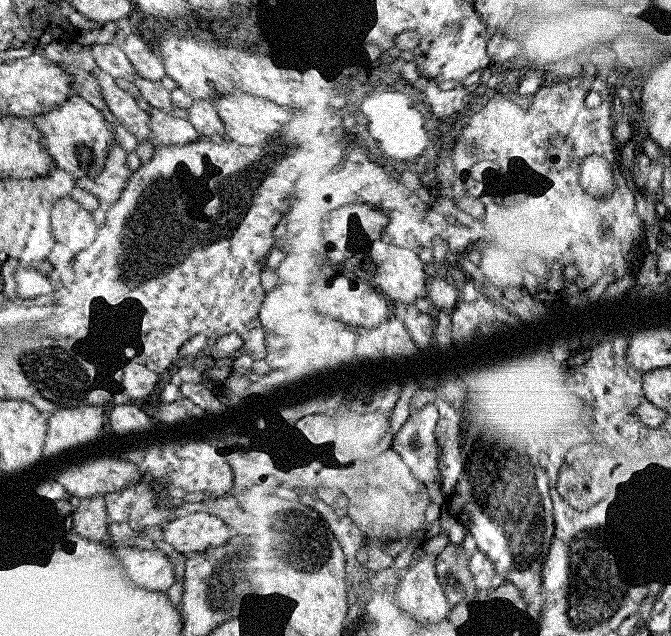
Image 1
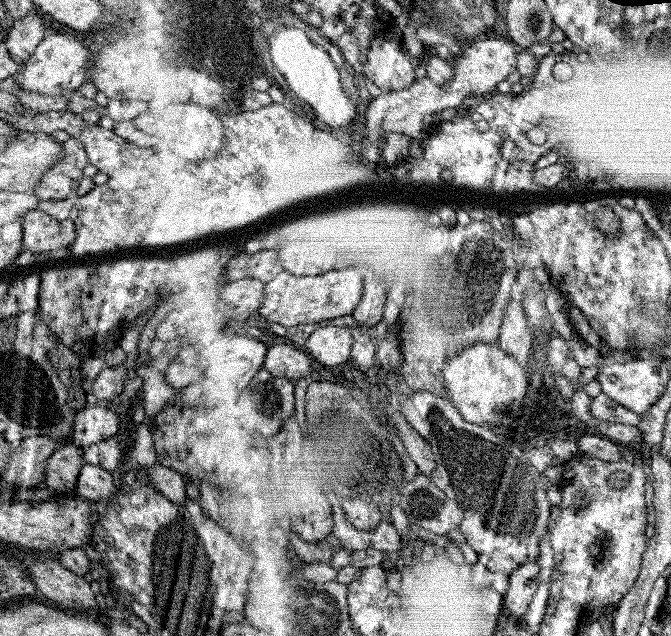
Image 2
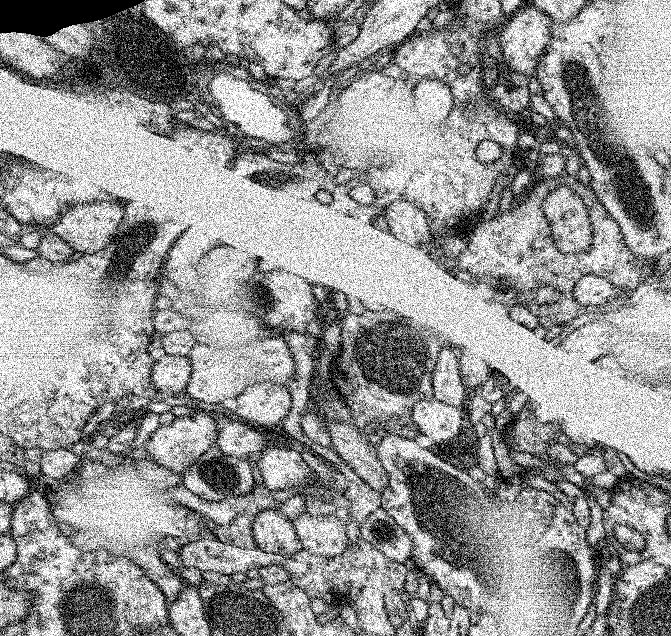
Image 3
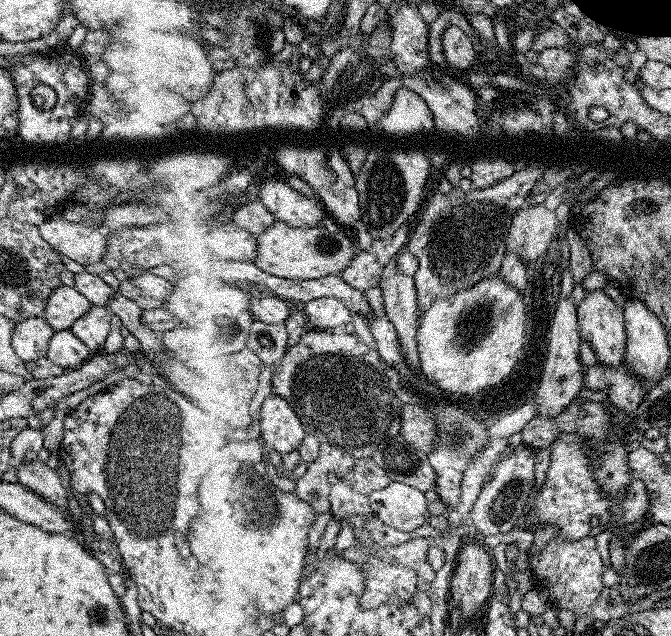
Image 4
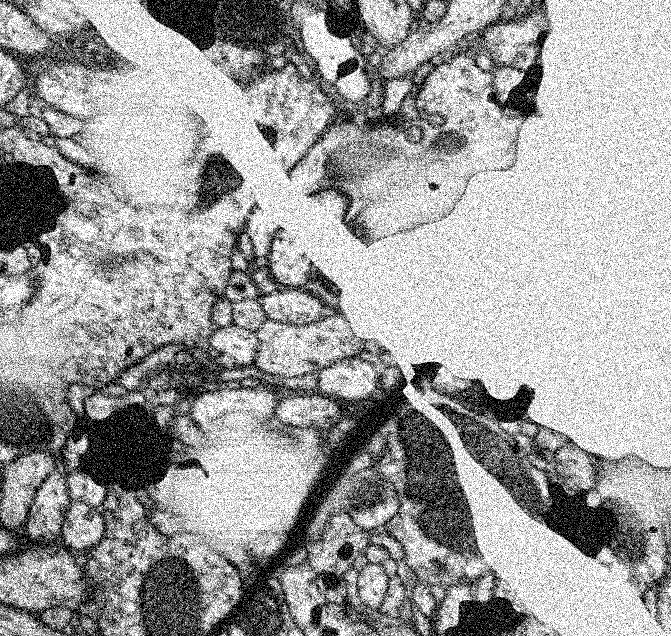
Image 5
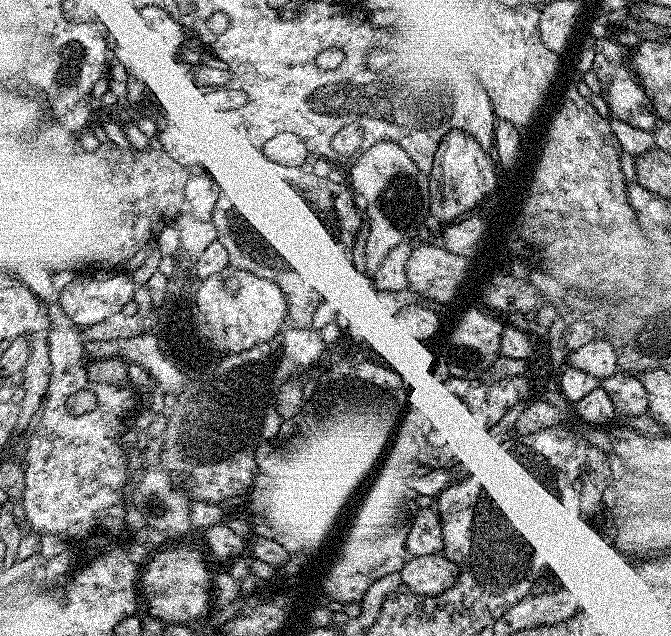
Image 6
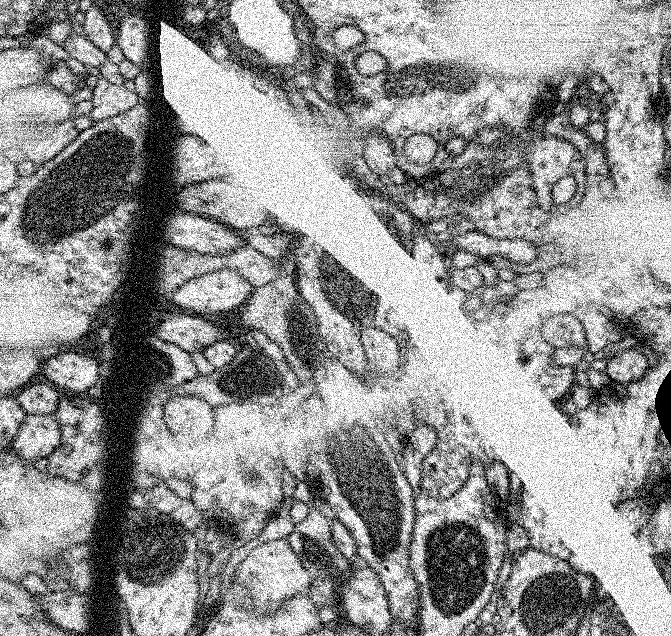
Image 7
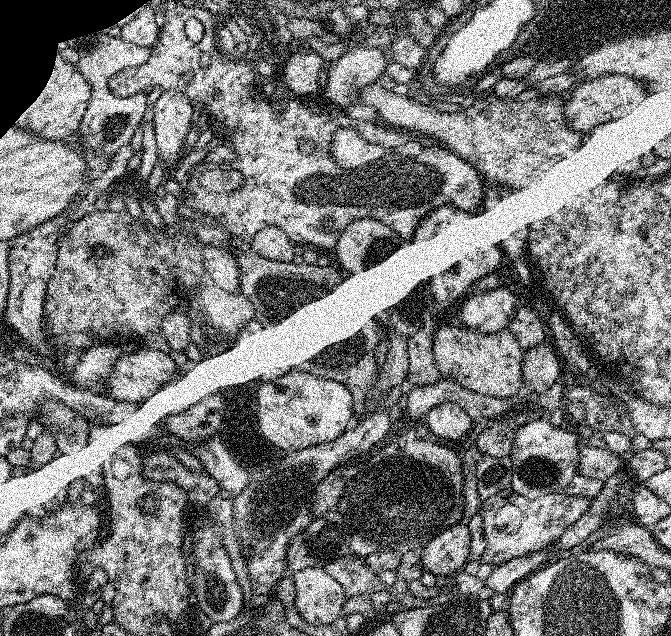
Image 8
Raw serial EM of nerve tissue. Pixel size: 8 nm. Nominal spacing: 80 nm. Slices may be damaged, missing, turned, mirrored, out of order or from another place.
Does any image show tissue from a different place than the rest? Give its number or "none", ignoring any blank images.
none

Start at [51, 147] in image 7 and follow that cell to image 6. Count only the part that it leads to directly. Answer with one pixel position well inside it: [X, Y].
[624, 94]

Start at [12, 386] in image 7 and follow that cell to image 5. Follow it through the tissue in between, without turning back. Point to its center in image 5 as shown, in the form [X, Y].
[18, 483]

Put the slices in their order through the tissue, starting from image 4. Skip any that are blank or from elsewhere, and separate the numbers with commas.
4, 8, 6, 2, 5, 3, 1, 7

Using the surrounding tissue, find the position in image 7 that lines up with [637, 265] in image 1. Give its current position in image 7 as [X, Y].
[535, 126]

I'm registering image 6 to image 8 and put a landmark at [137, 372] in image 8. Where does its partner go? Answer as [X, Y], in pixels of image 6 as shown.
[105, 296]

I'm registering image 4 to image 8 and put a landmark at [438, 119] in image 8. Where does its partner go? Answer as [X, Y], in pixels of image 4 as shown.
[331, 79]

